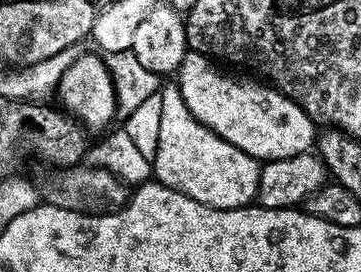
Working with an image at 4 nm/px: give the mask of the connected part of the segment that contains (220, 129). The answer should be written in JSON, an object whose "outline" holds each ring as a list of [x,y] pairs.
{"outline":[[[188,52],[177,71],[181,96],[198,122],[241,148],[241,152],[260,160],[295,157],[308,153],[316,145],[316,123],[299,103],[286,98],[266,81],[254,77],[234,78],[214,65],[218,66],[206,54]]]}

